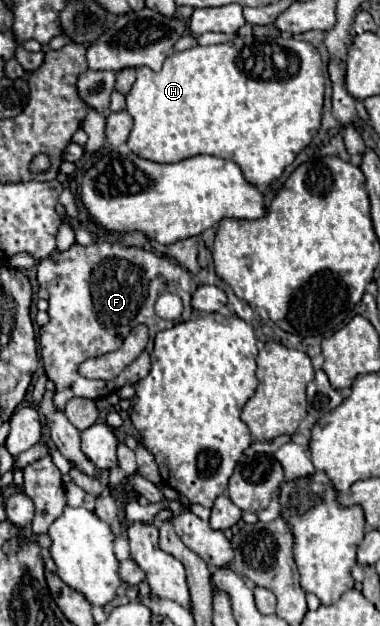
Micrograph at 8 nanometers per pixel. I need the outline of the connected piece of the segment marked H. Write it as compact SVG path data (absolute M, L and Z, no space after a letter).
M235 38L233 42L227 44L215 44L215 46L193 46L189 50L183 52L173 52L171 56L167 56L167 60L163 62L163 68L159 72L153 72L149 68L139 68L137 70L137 82L133 84L131 92L127 94L127 112L133 116L133 130L129 134L127 146L141 158L145 160L153 160L153 162L181 162L185 158L191 156L199 156L199 154L211 154L211 156L219 156L219 158L227 158L233 160L241 166L245 178L255 184L255 186L269 186L273 180L277 180L283 170L295 160L295 156L309 146L309 142L313 140L313 136L319 132L321 128L321 112L323 112L323 90L325 90L325 78L323 78L323 70L321 70L321 56L317 52L317 48L309 42L303 40L295 40L295 38L265 38L265 40L257 40L257 38Z

